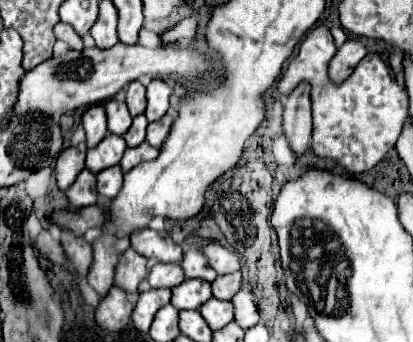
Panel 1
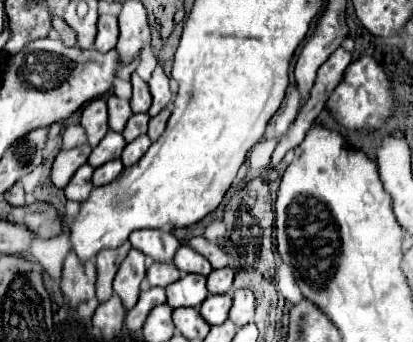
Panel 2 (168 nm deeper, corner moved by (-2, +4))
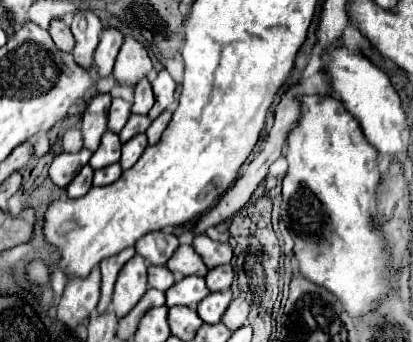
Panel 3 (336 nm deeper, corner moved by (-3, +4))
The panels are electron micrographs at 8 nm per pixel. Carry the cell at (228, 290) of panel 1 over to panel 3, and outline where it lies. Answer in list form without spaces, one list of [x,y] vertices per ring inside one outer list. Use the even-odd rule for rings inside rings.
[[[230,264],[212,268],[212,270],[206,274],[206,286],[208,286],[210,292],[228,290],[230,284],[232,284],[232,280],[234,280],[234,270],[232,270]]]

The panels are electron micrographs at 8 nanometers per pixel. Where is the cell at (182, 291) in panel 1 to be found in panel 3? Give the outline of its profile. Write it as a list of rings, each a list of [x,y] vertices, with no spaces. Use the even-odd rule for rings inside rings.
[[[186,276],[166,290],[166,306],[196,306],[208,294],[210,290],[202,276]]]

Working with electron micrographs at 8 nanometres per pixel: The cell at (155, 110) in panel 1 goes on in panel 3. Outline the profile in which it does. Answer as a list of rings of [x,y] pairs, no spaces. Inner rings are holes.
[[[166,70],[158,72],[158,78],[152,82],[154,88],[154,96],[156,102],[152,106],[152,110],[148,112],[148,118],[154,120],[166,106],[170,106],[174,102],[174,92],[176,92],[176,82],[172,80],[172,76]]]

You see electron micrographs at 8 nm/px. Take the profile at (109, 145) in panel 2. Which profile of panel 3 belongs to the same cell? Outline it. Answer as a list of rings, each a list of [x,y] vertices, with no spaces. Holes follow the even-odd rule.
[[[106,132],[102,136],[102,142],[100,142],[98,150],[90,158],[90,166],[94,170],[98,170],[98,168],[104,168],[104,166],[110,166],[110,164],[118,162],[120,160],[120,148],[122,148],[122,142],[120,142],[118,134],[116,132]]]

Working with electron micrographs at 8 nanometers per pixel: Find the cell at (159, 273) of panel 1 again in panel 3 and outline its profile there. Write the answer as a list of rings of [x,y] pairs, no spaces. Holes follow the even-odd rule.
[[[148,266],[148,288],[166,292],[174,282],[176,280],[166,266]]]

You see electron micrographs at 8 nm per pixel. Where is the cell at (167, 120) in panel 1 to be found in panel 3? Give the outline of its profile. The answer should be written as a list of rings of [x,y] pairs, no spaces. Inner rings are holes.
[[[164,110],[164,112],[150,124],[150,128],[146,130],[146,136],[148,136],[148,142],[150,142],[150,144],[156,144],[156,142],[160,140],[160,136],[162,136],[162,132],[166,130],[170,118],[172,118],[172,110]]]

